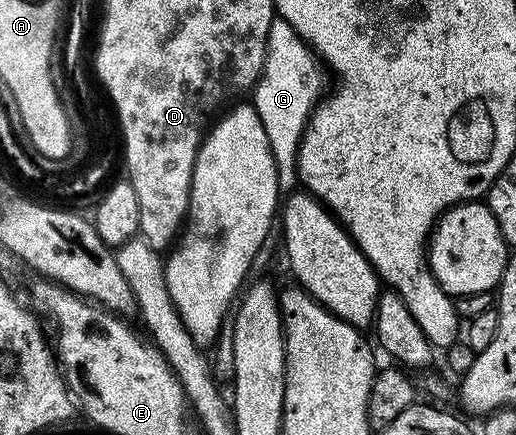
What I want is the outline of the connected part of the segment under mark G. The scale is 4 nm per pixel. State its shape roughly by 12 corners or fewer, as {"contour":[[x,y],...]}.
{"contour":[[285,20],[268,28],[252,105],[268,132],[278,189],[327,75]]}

